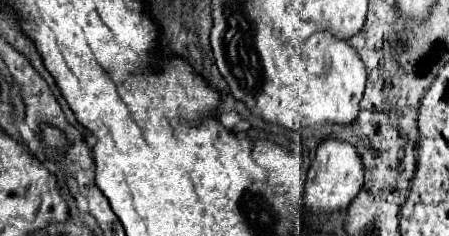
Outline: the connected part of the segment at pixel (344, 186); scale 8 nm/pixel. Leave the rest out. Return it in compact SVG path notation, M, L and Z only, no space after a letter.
M325 138L317 146L317 156L307 174L303 204L309 210L321 210L321 212L343 210L349 206L349 202L355 198L361 186L363 186L363 166L361 158L357 158L357 148L349 146L349 142L339 138Z

